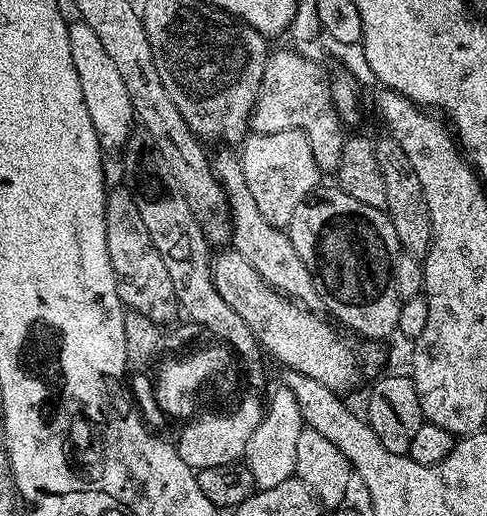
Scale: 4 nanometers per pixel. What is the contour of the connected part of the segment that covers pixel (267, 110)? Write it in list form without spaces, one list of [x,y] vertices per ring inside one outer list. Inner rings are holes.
[[[293,49],[270,52],[269,61],[265,64],[261,94],[257,96],[257,105],[253,108],[252,132],[274,133],[284,129],[301,129],[311,143],[318,170],[336,170],[347,133],[333,106],[331,77],[325,74],[323,66],[316,65],[311,58],[296,53],[301,51]]]

